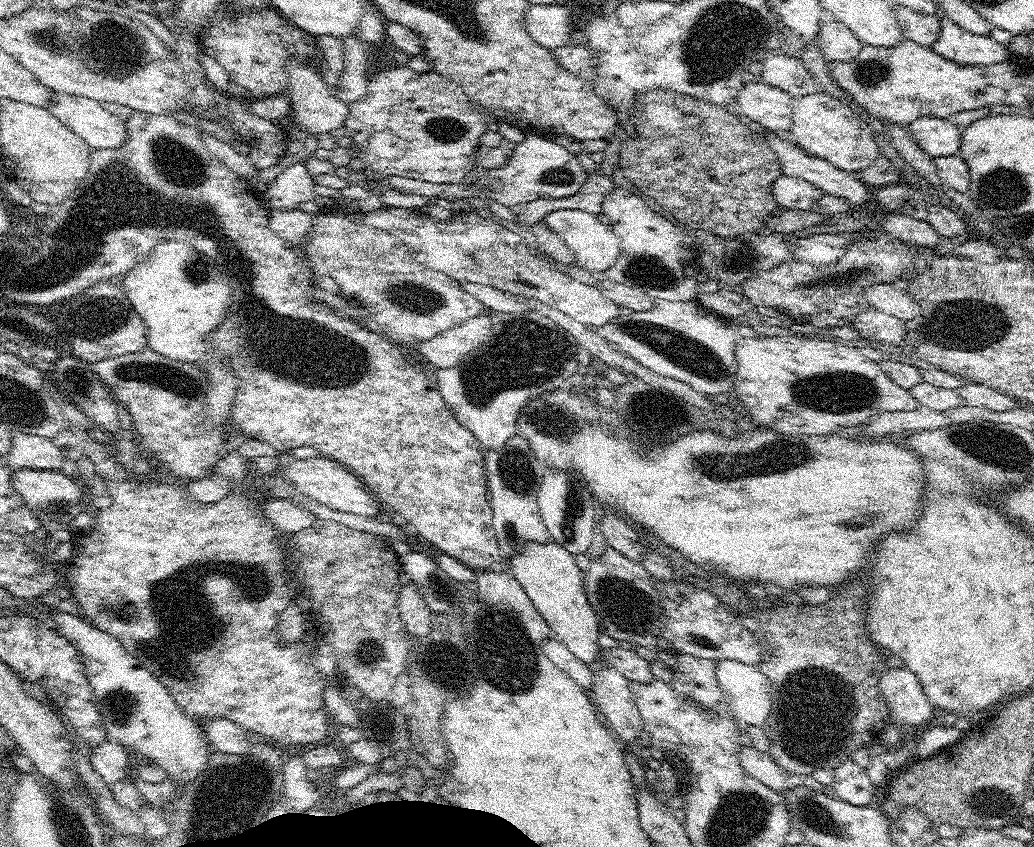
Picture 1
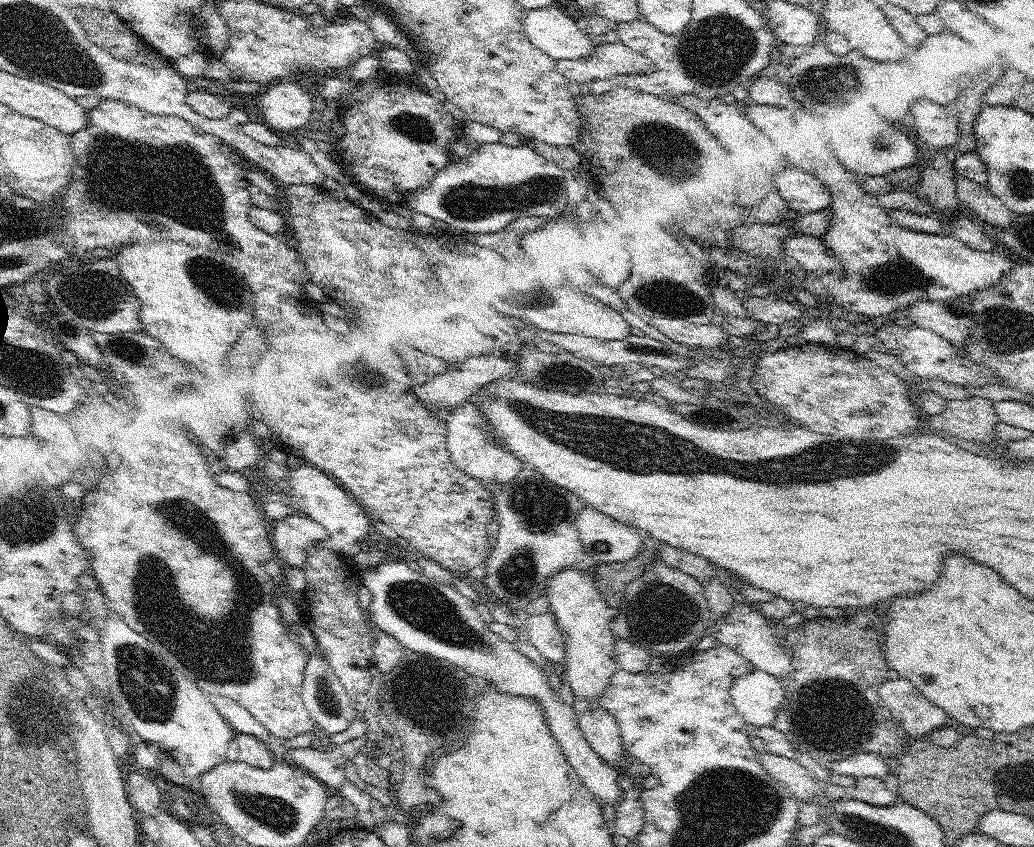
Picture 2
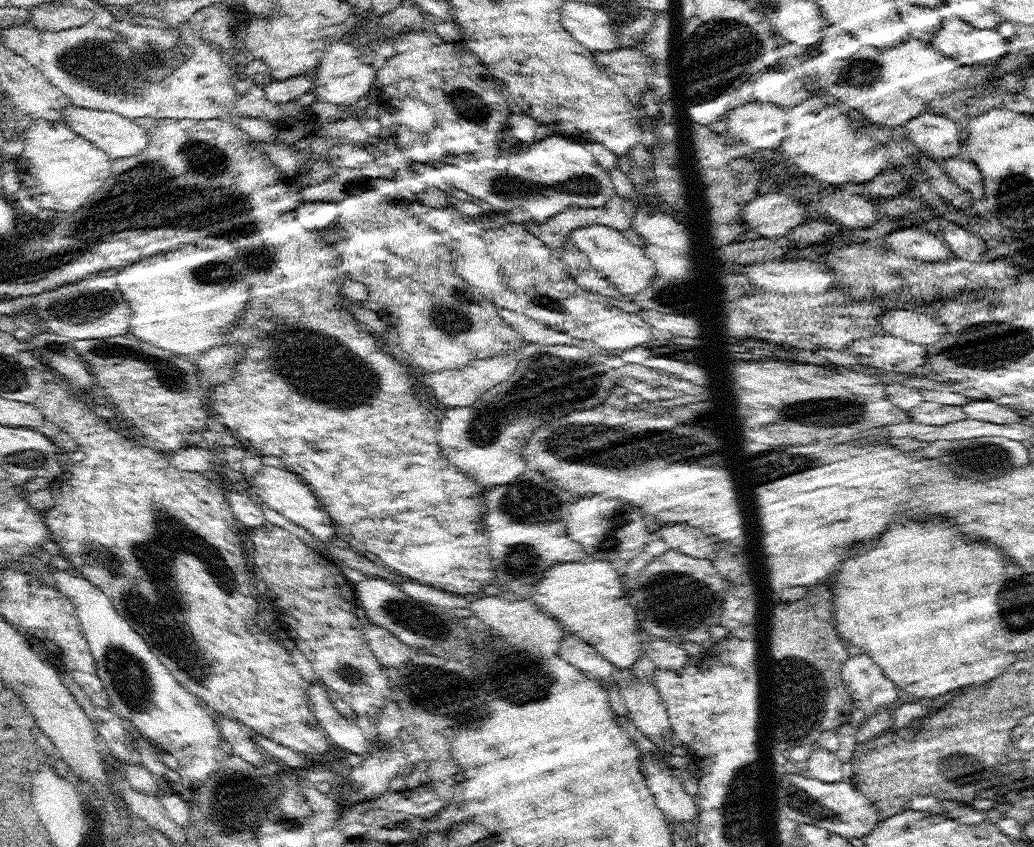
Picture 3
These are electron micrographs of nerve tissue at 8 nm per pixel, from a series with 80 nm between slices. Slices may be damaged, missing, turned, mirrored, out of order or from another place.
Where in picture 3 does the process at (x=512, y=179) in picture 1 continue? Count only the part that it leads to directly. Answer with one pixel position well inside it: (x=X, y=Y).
(x=560, y=172)

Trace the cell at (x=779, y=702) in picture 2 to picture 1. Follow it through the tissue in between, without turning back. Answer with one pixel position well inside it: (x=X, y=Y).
(x=747, y=690)

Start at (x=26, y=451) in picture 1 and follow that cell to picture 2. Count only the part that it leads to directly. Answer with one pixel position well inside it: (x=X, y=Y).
(x=56, y=430)

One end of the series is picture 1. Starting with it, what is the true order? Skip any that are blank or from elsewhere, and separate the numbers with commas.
1, 3, 2

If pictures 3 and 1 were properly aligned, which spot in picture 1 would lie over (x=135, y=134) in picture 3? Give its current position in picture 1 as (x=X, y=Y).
(x=107, y=122)

